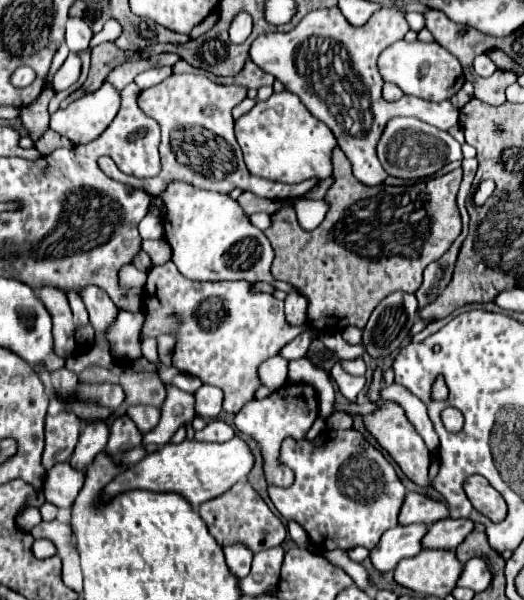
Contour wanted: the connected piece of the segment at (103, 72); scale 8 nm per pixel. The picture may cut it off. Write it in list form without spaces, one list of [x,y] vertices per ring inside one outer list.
[[[102,43],[102,45],[94,47],[94,49],[92,49],[90,73],[88,73],[86,83],[84,83],[78,91],[74,91],[72,95],[68,95],[68,97],[60,103],[60,107],[68,107],[72,101],[80,99],[82,95],[100,89],[100,85],[106,81],[108,73],[110,73],[114,67],[122,65],[122,63],[126,63],[126,61],[118,61],[118,47],[116,47],[114,43]]]

